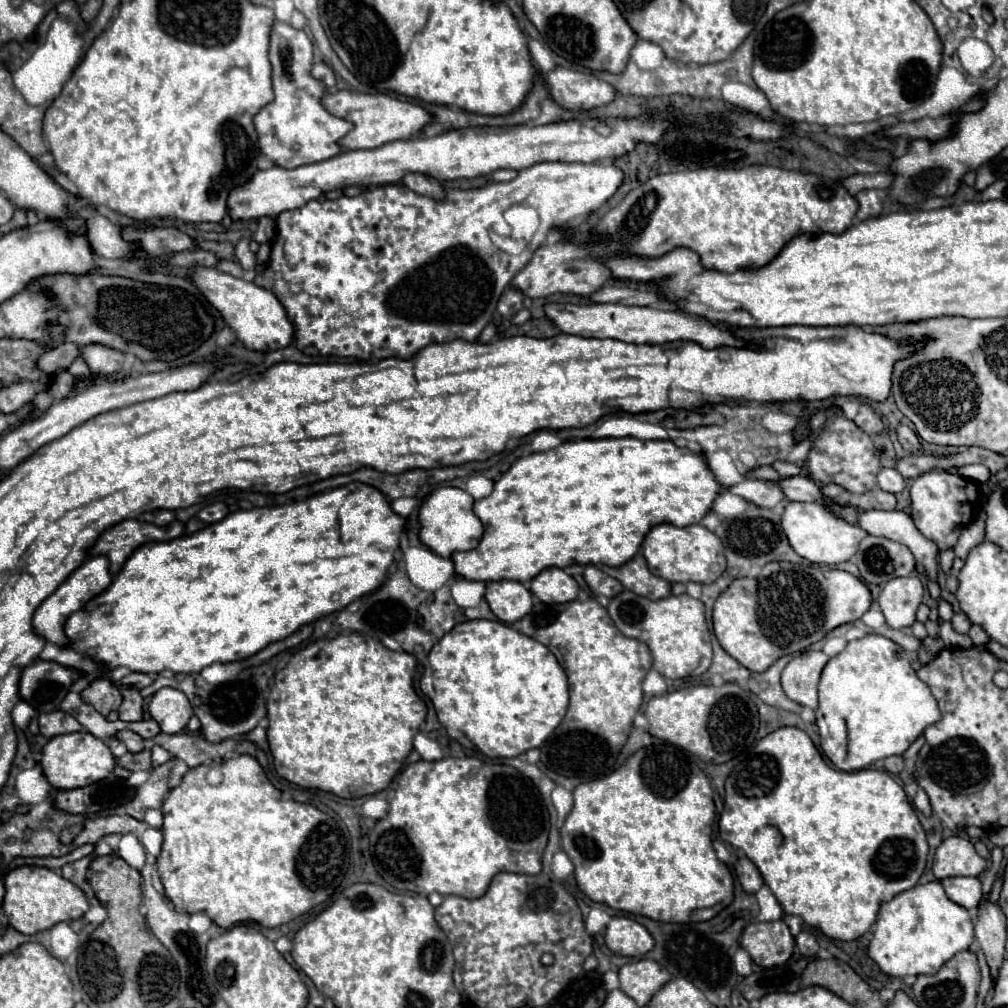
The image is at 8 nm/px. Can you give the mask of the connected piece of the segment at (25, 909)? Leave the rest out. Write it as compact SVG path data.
M25 865L10 870L4 876L4 886L3 913L7 915L9 925L25 935L51 929L55 923L61 921L75 921L89 911L85 893L47 867Z

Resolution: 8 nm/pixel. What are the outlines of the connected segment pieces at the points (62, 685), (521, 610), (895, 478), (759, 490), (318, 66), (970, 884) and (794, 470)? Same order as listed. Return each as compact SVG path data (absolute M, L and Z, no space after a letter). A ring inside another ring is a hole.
M37 659L23 669L19 695L29 701L37 711L55 711L73 685L73 673L51 661Z
M493 581L487 585L487 601L491 611L503 623L515 623L523 619L533 607L531 591L519 581Z
M881 469L877 475L877 485L889 493L901 493L905 489L905 481L897 469Z
M743 479L741 483L729 487L727 491L759 505L759 507L775 507L783 497L783 491L771 483L771 481L759 481L759 479Z
M315 63L315 65L313 65L313 69L311 69L311 75L313 75L315 79L323 81L323 83L325 83L325 87L327 87L329 91L335 87L335 73L333 73L333 71L331 71L331 67L329 67L329 65L325 65L325 63Z
M949 877L943 879L941 885L945 887L947 897L965 909L975 909L983 897L981 881L977 877Z
M777 460L772 464L773 468L782 476L796 476L800 473L802 467L796 464L786 463L781 460Z

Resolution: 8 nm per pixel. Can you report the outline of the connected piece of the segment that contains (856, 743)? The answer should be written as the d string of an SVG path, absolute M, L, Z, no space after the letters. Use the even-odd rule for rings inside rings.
M873 633L865 635L863 639L849 641L839 655L827 661L819 681L817 709L823 713L829 725L829 735L843 745L843 761L831 761L841 771L859 771L879 759L903 755L907 747L941 717L935 697L931 695L929 687L919 681L907 653L891 639Z

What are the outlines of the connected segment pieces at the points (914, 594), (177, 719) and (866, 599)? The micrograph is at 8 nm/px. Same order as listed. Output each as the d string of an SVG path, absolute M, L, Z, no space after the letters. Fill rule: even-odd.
M917 575L895 577L887 581L877 599L887 619L887 625L893 629L911 627L915 623L917 607L923 601L923 593L925 587Z
M165 687L153 695L149 713L163 733L181 733L193 715L193 707L185 693Z
M773 561L763 567L759 579L735 579L715 601L713 631L721 647L749 671L761 673L783 655L805 651L811 643L821 641L831 629L861 619L871 607L869 587L855 575L831 569L825 575L815 567L799 567L785 561Z

